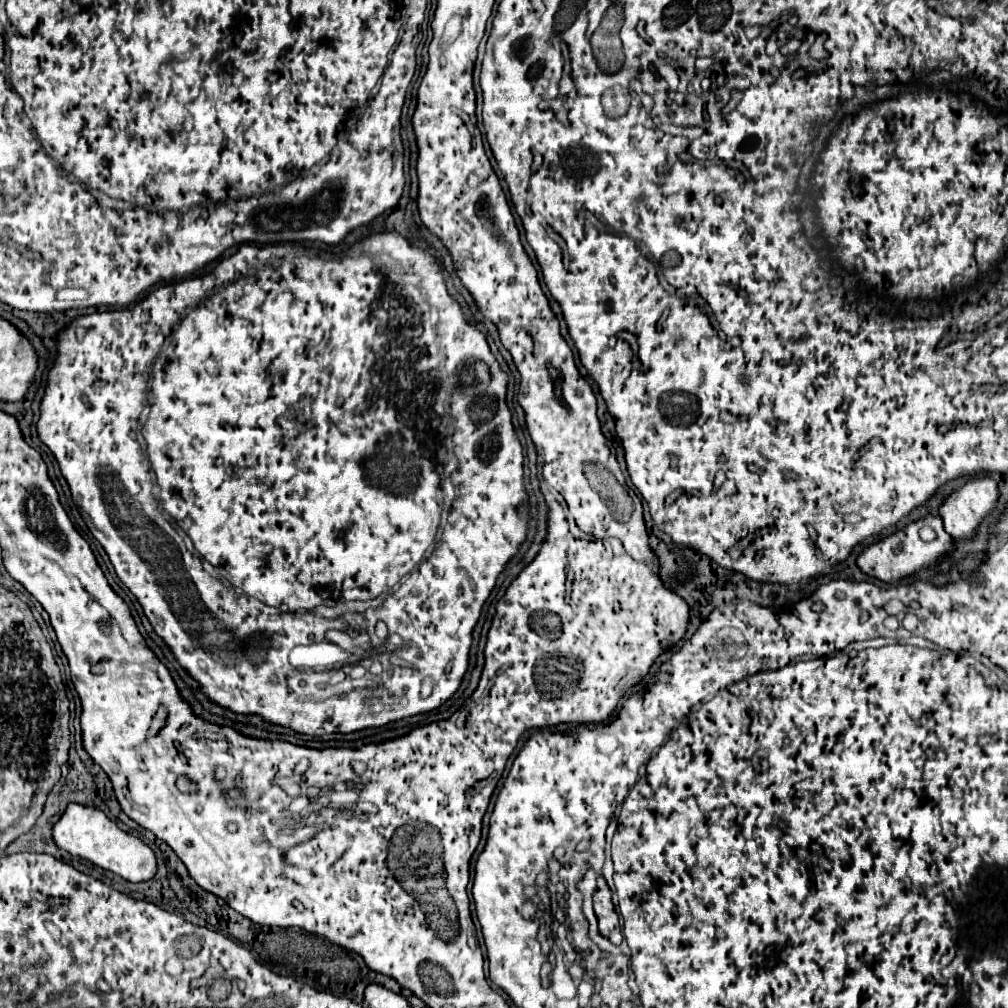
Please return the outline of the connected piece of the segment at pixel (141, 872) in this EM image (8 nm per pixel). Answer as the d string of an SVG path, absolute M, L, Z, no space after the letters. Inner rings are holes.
M68 804L62 818L54 824L54 842L70 852L72 856L80 856L104 870L110 870L122 876L128 882L146 882L156 876L156 854L136 836L120 830L116 822L112 822L102 810L82 804Z

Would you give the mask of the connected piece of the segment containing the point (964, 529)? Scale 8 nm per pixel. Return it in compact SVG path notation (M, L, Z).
M976 478L950 492L940 504L938 514L944 522L944 530L954 540L966 540L966 536L974 536L976 528L996 502L996 482L992 478Z

